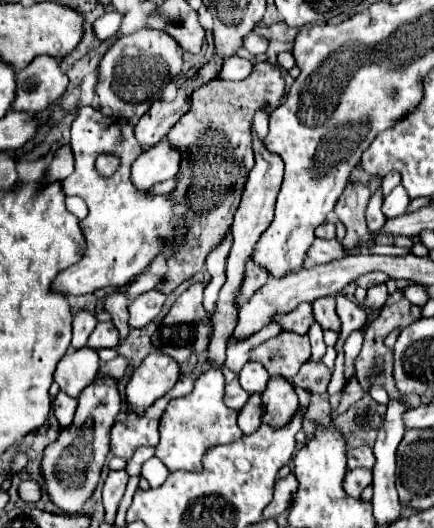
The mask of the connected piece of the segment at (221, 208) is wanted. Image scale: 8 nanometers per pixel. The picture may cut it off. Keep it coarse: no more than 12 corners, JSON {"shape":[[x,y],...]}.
{"shape":[[280,68],[194,90],[168,132],[188,232],[164,294],[204,268],[254,166],[252,118]]}

